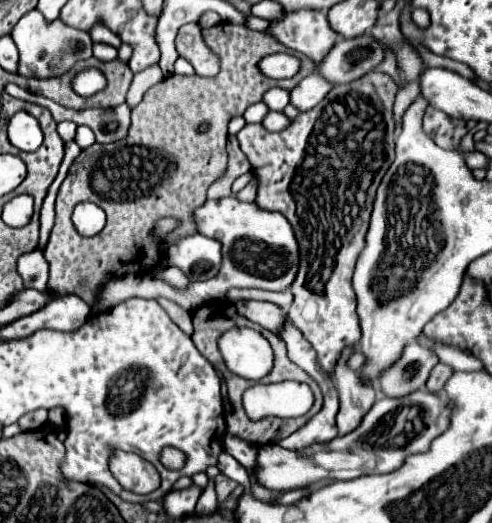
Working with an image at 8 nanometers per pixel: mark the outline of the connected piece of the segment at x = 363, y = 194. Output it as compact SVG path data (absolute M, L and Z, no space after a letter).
M370 72L370 74L364 74L364 78L358 78L350 84L340 84L336 86L334 90L330 90L330 94L318 104L314 106L312 110L308 112L302 112L294 118L294 122L282 130L282 132L268 132L262 124L246 124L236 136L240 140L240 148L242 152L246 154L246 158L250 160L252 164L252 172L256 174L258 178L258 198L256 198L256 204L266 208L266 210L278 210L282 214L286 214L286 218L290 220L290 224L294 226L294 232L296 232L296 238L298 238L298 244L302 246L302 266L298 270L298 278L294 280L294 286L290 288L292 294L294 294L294 304L288 308L288 316L290 320L296 324L296 328L304 334L306 342L312 344L312 348L316 350L318 354L318 362L322 366L322 370L326 374L332 374L334 372L334 366L342 354L342 350L346 348L354 348L358 346L358 338L360 338L360 326L358 326L358 316L356 316L356 298L354 298L354 290L350 286L350 278L354 274L354 266L356 266L356 260L360 256L360 252L364 250L366 246L366 232L368 232L368 224L370 224L370 214L372 214L372 206L374 206L374 198L376 198L376 190L386 174L386 170L390 168L390 164L394 162L394 150L396 150L396 122L394 122L394 98L396 98L396 92L398 92L398 86L396 82L388 76L388 74L382 74L382 72Z

